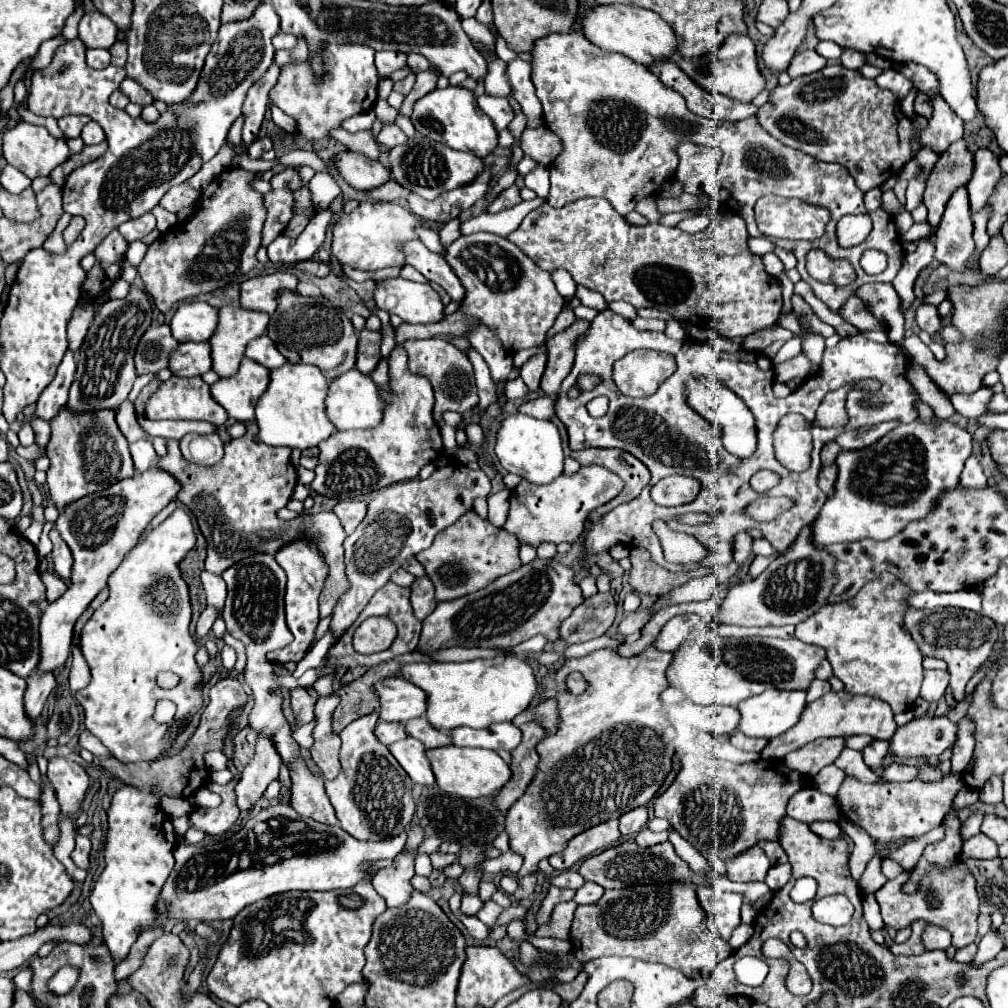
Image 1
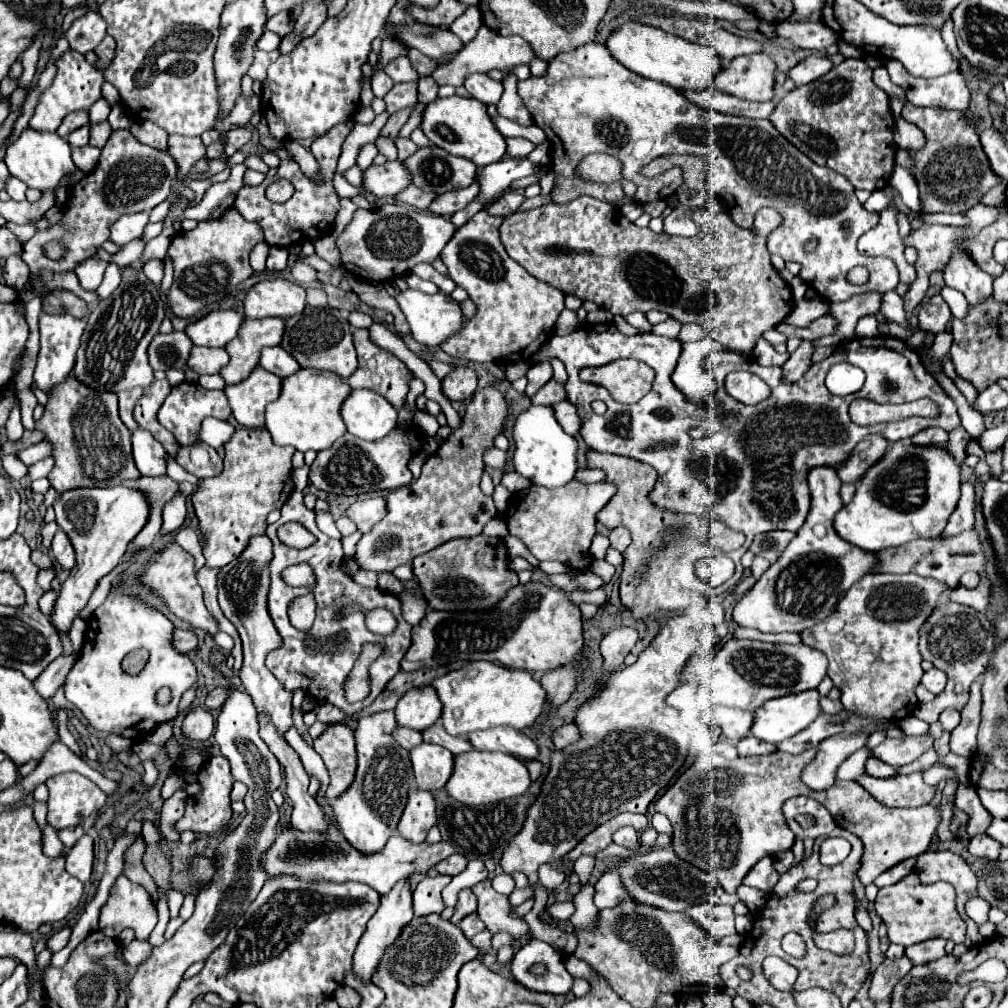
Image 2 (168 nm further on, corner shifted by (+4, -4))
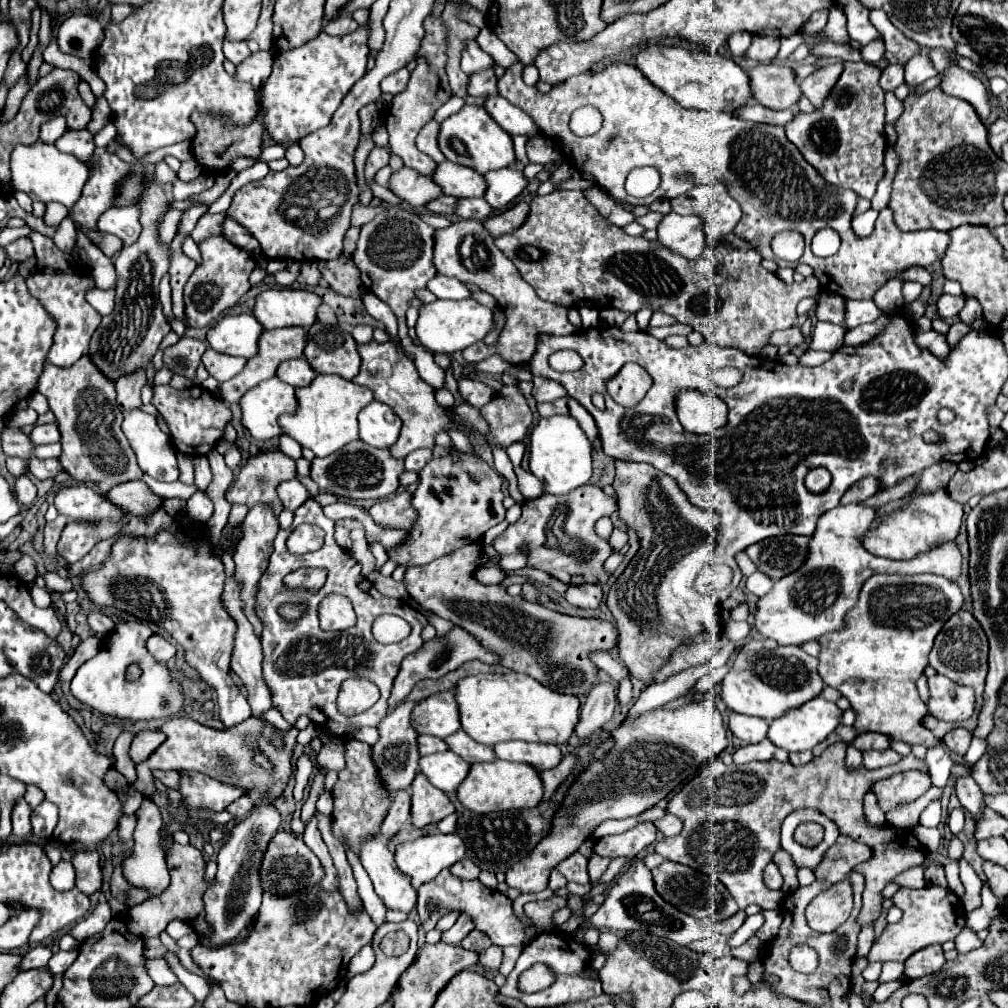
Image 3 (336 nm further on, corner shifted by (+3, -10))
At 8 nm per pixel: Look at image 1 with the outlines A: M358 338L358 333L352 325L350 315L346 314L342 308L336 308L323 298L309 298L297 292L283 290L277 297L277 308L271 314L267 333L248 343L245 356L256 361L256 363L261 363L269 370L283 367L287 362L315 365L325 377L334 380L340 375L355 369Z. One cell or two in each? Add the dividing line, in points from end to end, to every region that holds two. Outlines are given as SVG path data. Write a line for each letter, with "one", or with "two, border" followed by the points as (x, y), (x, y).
A: two, border (265, 335), (273, 342), (277, 350), (287, 361)

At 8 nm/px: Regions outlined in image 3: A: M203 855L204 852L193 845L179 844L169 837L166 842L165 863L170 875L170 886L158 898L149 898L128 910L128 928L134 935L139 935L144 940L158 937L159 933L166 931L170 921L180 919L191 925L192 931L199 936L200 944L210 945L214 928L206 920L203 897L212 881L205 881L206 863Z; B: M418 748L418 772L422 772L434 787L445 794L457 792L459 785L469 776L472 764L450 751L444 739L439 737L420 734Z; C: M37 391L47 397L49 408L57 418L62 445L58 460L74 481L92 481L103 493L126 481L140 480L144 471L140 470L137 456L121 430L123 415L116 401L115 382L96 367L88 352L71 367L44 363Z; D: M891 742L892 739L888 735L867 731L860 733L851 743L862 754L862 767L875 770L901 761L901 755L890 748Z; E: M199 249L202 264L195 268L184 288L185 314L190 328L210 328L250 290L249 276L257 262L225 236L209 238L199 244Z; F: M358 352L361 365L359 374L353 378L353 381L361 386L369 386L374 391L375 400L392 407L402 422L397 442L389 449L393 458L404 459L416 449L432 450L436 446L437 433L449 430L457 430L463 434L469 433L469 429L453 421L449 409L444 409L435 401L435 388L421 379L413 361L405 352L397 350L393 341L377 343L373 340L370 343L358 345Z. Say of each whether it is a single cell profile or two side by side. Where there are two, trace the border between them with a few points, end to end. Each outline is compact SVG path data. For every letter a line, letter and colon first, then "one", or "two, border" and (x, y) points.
A: one
B: two, border (448, 750), (434, 752), (420, 756)
C: one
D: two, border (889, 748), (882, 750), (869, 749), (861, 752)
E: one
F: one

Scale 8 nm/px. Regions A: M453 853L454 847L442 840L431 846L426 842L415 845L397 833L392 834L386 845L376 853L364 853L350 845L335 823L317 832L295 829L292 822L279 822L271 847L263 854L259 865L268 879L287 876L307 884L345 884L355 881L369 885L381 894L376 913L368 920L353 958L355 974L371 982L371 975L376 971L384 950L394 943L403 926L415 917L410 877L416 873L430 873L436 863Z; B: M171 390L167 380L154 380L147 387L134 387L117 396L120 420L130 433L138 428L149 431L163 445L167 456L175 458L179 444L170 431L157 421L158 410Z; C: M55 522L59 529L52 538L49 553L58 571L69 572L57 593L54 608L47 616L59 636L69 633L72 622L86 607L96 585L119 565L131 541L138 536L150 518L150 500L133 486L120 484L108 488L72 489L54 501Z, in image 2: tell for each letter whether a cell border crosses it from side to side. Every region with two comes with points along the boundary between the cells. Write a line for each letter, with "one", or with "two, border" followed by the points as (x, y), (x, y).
A: two, border (409, 878), (399, 879), (389, 890), (381, 894)
B: two, border (143, 388), (132, 411), (133, 419), (139, 427)
C: two, border (59, 527), (66, 535), (74, 552), (74, 564), (69, 569), (69, 572)

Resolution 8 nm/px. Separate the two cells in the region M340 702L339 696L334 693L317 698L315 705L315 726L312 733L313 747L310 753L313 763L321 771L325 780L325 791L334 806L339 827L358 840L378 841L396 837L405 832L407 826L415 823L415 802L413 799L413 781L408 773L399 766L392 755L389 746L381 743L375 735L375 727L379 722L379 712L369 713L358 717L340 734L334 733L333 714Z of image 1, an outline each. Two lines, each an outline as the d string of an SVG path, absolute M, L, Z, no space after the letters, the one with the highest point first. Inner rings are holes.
M336 693L316 700L313 747L310 753L313 763L321 771L323 780L334 780L344 771L339 756L341 739L333 730L333 714L339 702L340 698Z
M379 712L358 717L339 734L341 739L340 760L344 771L334 778L325 780L325 791L334 806L339 827L358 840L378 841L396 837L405 832L407 826L415 823L415 802L413 799L413 781L408 773L399 766L389 746L381 743L375 735L375 727L379 722Z

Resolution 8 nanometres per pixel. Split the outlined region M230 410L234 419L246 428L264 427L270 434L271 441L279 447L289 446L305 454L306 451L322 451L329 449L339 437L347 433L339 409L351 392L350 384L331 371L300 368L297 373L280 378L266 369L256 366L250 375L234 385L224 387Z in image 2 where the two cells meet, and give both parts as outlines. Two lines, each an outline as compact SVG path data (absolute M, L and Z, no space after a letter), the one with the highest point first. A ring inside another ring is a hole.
M256 366L250 375L234 385L224 387L234 419L246 428L265 426L265 408L278 399L281 378Z
M300 368L297 373L281 378L278 399L265 408L265 426L271 441L279 447L289 446L305 454L306 451L329 449L339 437L347 433L339 409L351 392L350 384L331 371Z

